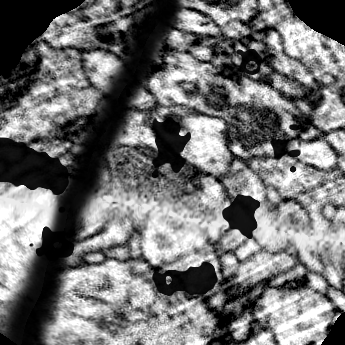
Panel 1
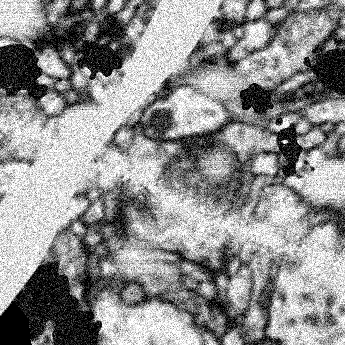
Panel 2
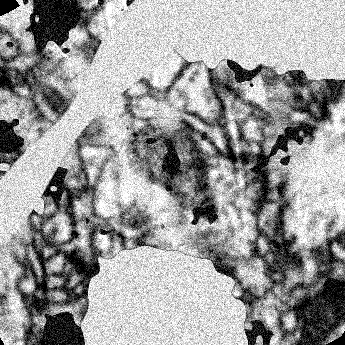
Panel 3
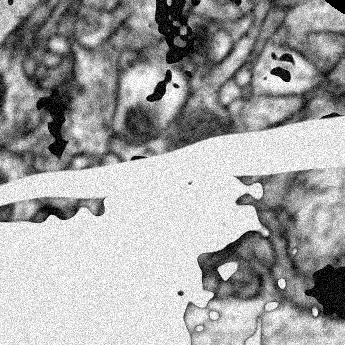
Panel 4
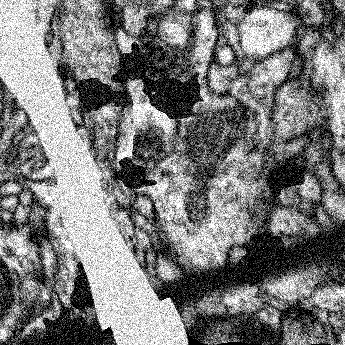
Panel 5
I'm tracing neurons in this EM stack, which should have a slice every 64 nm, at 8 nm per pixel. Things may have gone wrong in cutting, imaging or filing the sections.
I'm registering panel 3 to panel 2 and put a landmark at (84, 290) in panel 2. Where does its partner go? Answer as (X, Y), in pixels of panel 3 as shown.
(294, 245)

